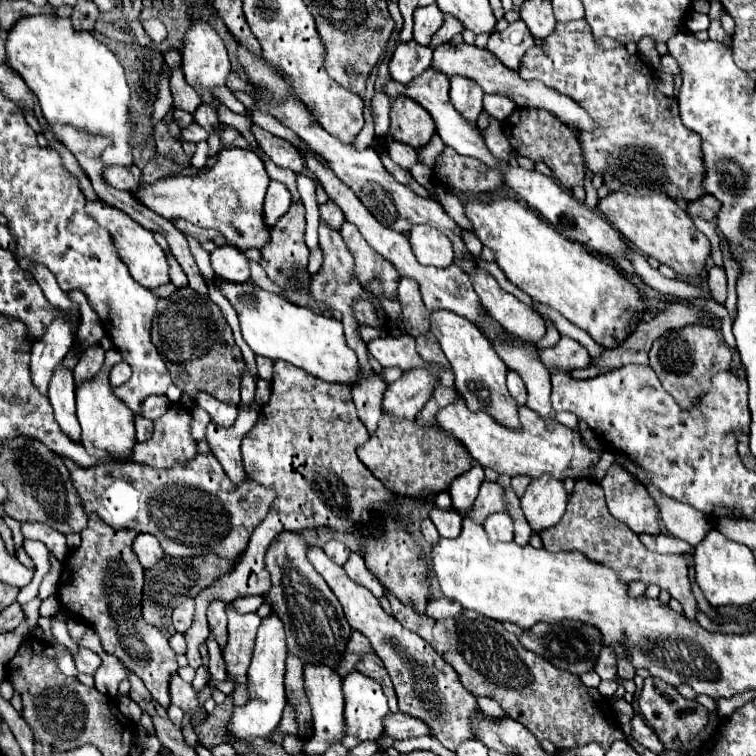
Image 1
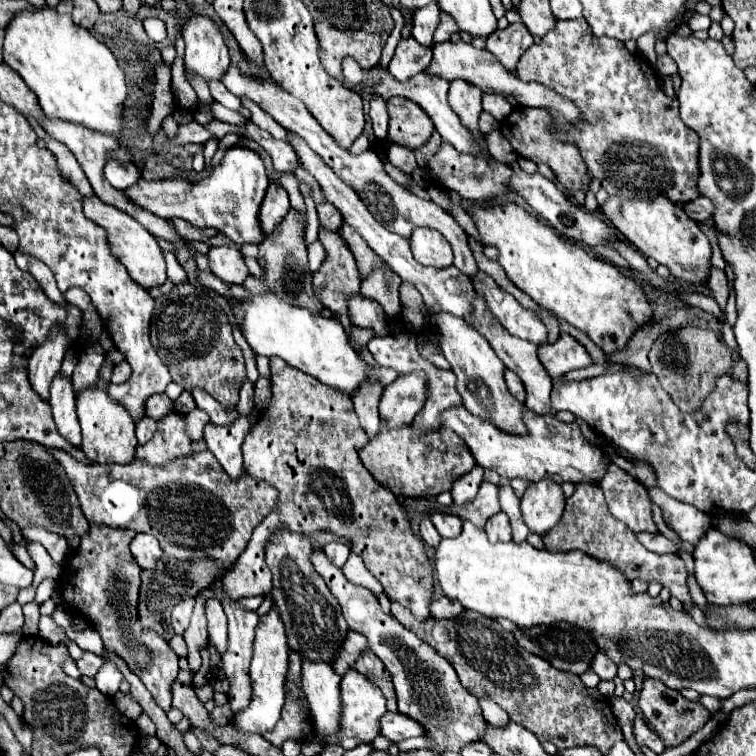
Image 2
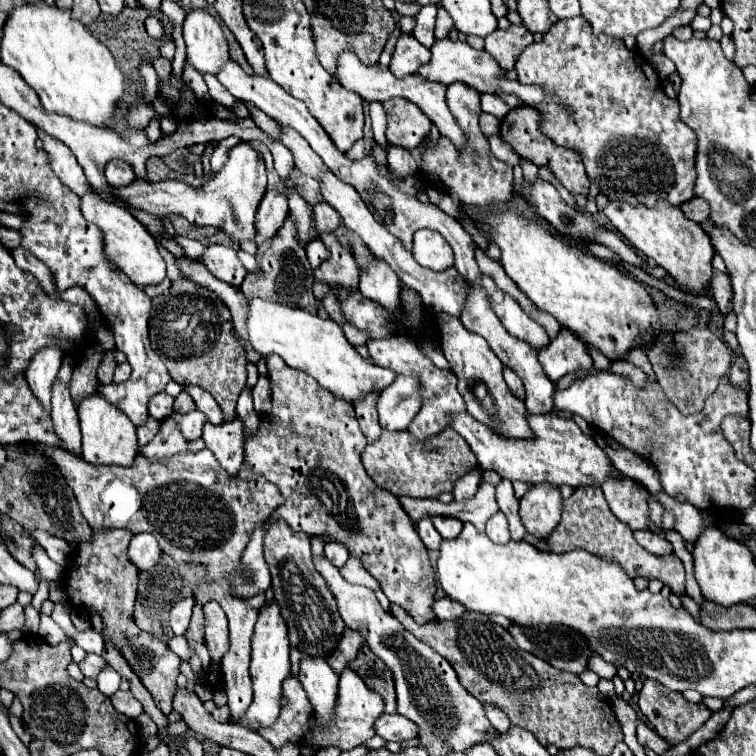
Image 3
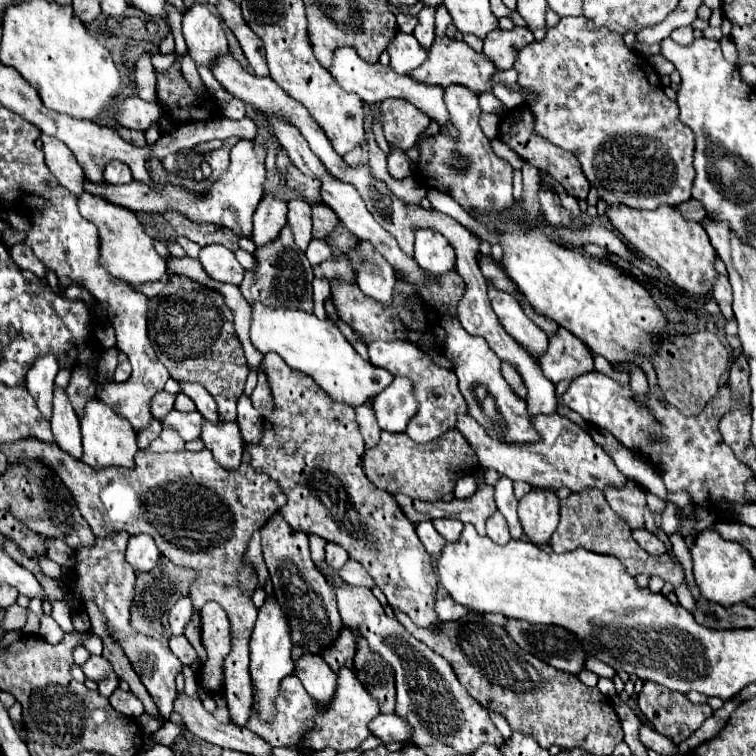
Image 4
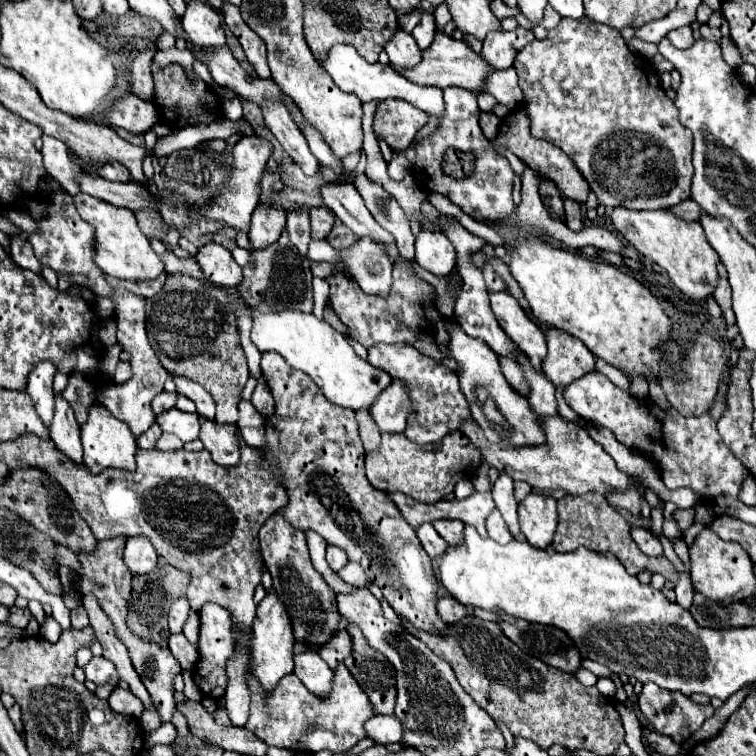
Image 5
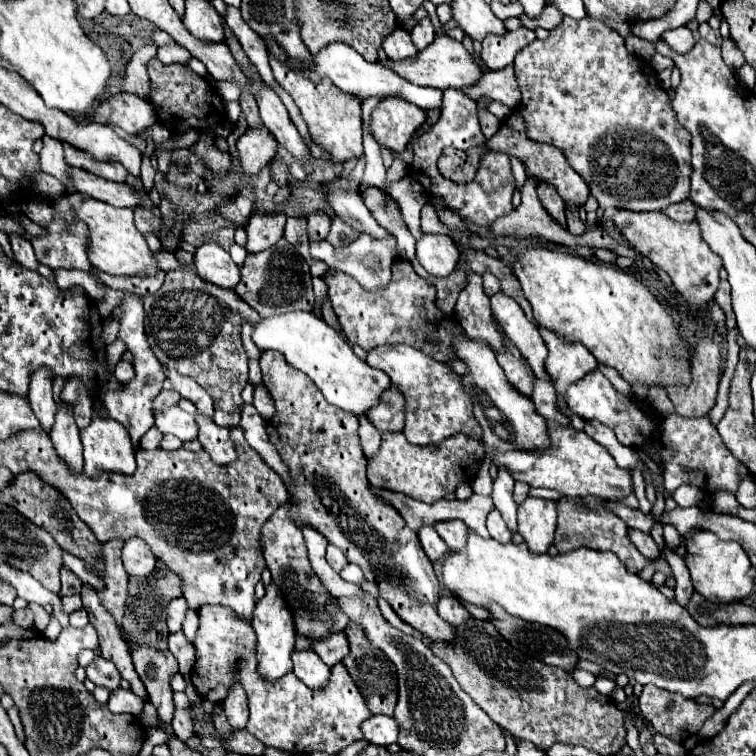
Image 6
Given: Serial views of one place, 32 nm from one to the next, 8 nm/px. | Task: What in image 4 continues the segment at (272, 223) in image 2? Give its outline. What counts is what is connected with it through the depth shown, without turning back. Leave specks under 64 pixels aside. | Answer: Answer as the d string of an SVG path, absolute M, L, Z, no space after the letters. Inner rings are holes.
M268 194L260 200L254 216L254 232L252 240L256 246L266 244L268 240L274 240L280 232L280 228L286 224L288 206L284 200L276 198L274 194Z

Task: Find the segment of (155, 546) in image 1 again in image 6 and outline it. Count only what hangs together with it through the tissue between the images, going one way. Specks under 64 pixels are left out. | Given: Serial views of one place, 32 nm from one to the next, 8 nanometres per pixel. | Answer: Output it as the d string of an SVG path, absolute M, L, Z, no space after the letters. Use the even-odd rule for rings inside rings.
M128 540L122 550L122 562L130 576L148 576L156 566L156 556L144 540Z

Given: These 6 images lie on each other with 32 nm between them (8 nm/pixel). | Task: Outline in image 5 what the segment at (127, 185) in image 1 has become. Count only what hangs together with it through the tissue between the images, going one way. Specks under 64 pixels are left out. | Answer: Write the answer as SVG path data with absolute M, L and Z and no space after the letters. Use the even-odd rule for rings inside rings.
M108 162L108 164L104 164L104 168L100 170L100 176L104 180L110 180L110 182L130 182L130 172L120 162Z

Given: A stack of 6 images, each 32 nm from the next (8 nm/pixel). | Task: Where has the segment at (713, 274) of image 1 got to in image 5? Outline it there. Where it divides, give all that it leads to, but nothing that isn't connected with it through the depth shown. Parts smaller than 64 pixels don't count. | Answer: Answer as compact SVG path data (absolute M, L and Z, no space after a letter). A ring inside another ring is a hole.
M718 278L716 290L714 290L714 298L718 302L718 306L722 308L724 320L728 324L734 324L734 314L732 314L732 304L730 304L730 284L726 278Z

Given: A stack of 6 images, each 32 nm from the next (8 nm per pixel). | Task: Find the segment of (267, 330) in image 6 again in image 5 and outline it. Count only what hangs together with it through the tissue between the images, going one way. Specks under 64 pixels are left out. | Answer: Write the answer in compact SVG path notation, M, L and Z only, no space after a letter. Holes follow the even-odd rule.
M254 308L252 342L260 352L278 352L288 362L288 366L308 374L330 402L344 408L370 408L376 396L392 382L388 372L374 368L372 364L362 360L354 352L346 336L334 330L328 322L318 320L314 314L296 310L264 312L260 308Z

